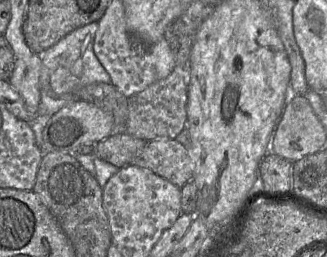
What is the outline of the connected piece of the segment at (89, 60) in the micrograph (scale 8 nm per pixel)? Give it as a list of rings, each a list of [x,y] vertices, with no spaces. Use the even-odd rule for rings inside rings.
[[[98,22],[79,27],[43,53],[37,53],[41,57],[39,79],[41,102],[38,114],[50,119],[60,109],[77,99],[76,91],[81,87],[92,83],[111,83],[110,75],[98,60],[93,49],[98,28]]]

